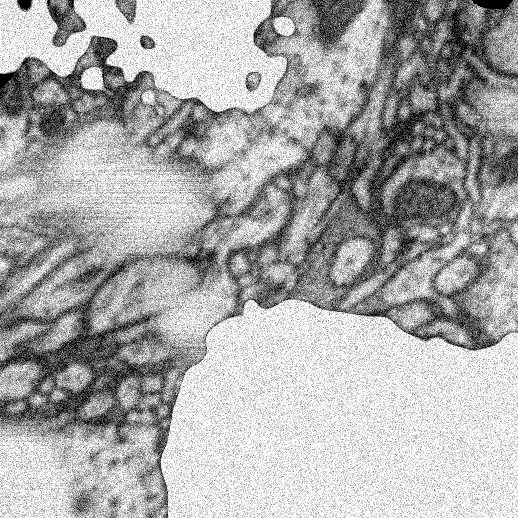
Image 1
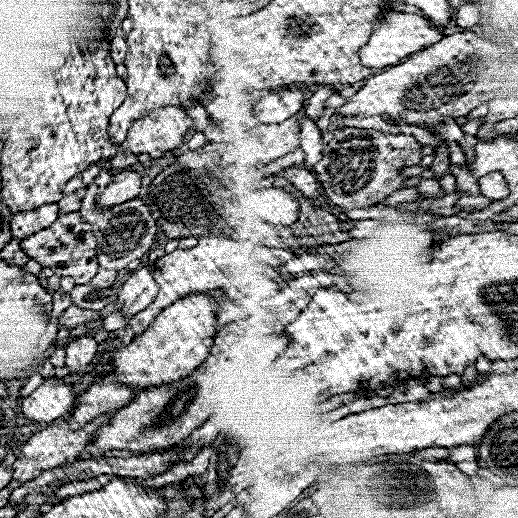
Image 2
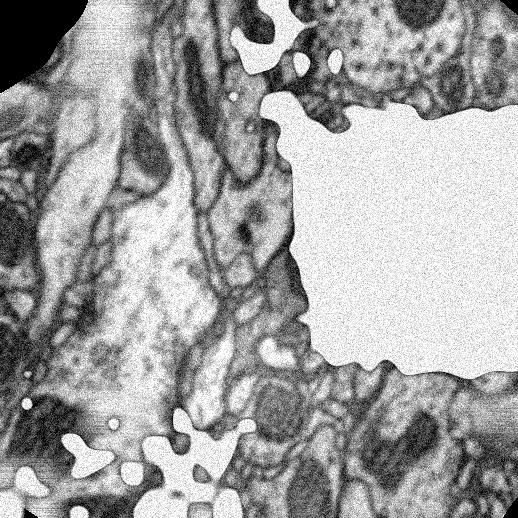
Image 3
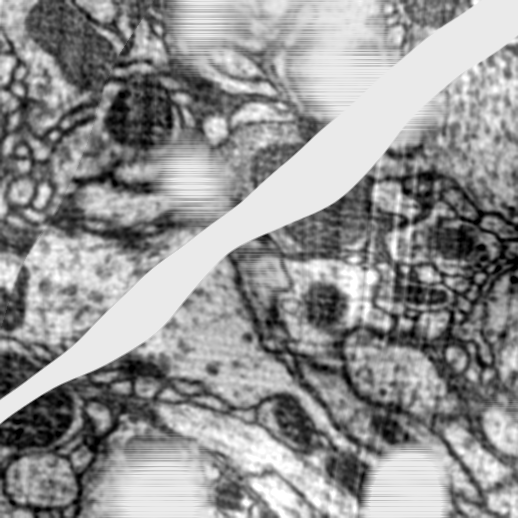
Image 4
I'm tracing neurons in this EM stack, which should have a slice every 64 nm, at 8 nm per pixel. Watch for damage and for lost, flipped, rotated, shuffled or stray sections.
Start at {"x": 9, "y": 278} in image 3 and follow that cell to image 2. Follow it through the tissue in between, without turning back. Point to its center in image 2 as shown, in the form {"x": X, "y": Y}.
{"x": 415, "y": 504}

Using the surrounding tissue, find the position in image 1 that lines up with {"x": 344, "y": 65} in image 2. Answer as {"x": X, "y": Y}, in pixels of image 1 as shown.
{"x": 508, "y": 249}

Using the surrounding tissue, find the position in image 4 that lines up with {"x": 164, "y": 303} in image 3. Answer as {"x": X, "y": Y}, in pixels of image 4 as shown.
{"x": 206, "y": 315}

